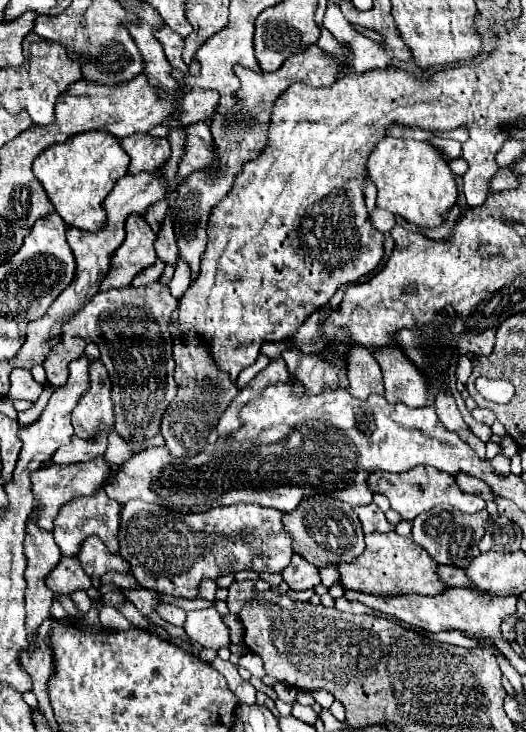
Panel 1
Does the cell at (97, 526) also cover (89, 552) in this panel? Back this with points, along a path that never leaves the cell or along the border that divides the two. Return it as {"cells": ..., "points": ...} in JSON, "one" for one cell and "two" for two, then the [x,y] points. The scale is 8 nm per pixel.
{"cells":"two","points":[[76,556],[79,553],[81,544],[89,536],[98,536],[109,549],[109,552],[118,553]]}

